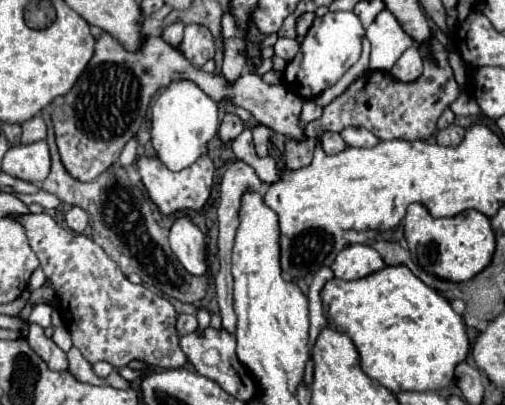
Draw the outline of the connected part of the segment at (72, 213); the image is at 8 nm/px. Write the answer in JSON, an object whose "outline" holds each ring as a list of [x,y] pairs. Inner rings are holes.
{"outline":[[[72,207],[66,217],[64,217],[66,225],[74,231],[74,233],[84,233],[84,229],[88,227],[88,215],[86,211],[82,211],[80,207]]]}

